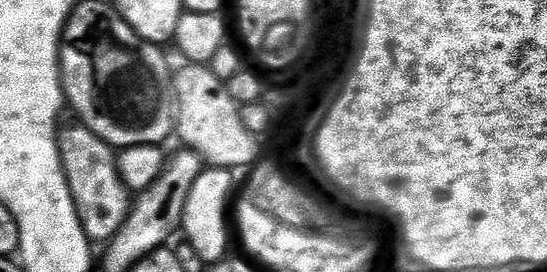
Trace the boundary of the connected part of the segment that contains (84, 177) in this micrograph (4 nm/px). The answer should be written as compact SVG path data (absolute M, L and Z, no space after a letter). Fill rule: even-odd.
M85 124L63 125L58 131L58 151L62 157L62 171L70 182L70 191L78 209L78 219L91 243L102 244L114 237L122 227L132 205L131 191L118 174L116 154L108 143L92 133Z

